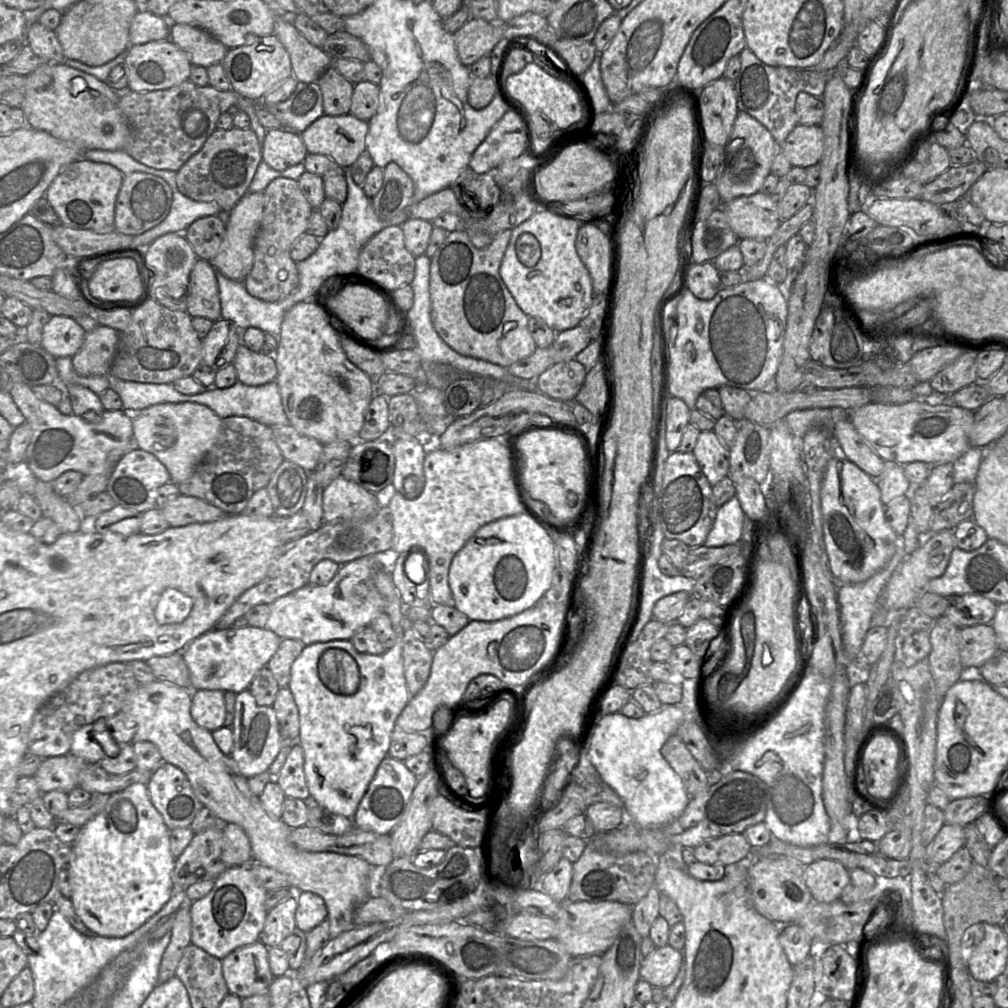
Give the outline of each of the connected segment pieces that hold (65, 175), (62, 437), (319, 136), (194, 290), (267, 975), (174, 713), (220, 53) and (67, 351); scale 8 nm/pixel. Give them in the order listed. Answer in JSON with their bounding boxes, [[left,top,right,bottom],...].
[[45,158,124,232],[10,382,135,483],[300,113,369,167],[186,258,221,321],[222,941,275,999],[121,680,371,939],[169,24,229,66],[41,315,86,357]]

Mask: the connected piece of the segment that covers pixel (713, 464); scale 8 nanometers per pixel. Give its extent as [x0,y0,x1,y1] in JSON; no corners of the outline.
[693,430,730,486]

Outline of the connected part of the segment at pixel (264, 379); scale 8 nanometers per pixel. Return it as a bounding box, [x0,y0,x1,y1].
[232,344,278,386]

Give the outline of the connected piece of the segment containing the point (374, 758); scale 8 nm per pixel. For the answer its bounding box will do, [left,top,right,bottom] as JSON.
[287,639,408,819]

